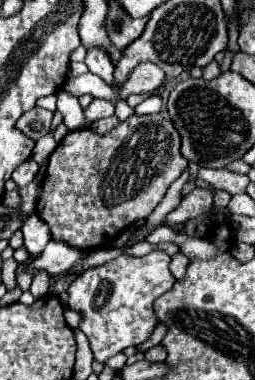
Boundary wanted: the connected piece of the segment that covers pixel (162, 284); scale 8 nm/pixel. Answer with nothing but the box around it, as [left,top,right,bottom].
[67,251,177,363]

